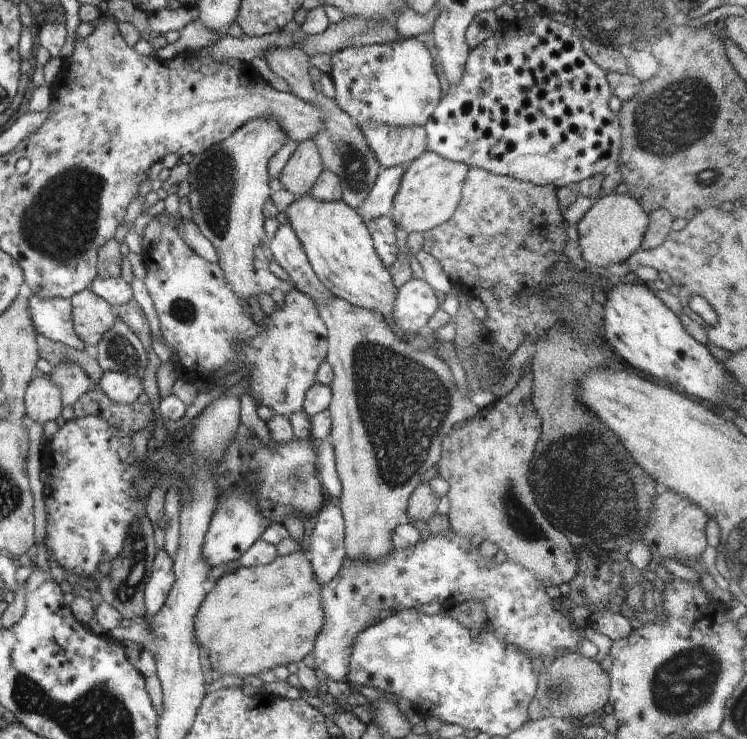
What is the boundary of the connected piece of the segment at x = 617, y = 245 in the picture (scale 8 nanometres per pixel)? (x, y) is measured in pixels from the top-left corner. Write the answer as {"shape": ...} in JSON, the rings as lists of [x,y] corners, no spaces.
{"shape":[[[610,193],[608,196],[605,194],[599,195],[590,210],[584,214],[577,224],[579,235],[576,243],[578,244],[578,248],[580,248],[580,254],[582,254],[582,258],[584,258],[587,265],[590,264],[590,266],[594,266],[599,270],[604,270],[608,266],[614,266],[614,264],[626,262],[636,250],[641,248],[641,242],[648,223],[649,215],[640,206],[640,203],[630,195],[619,195],[615,193]]]}

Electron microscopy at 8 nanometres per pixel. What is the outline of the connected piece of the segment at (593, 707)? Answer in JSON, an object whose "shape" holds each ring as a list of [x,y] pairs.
{"shape":[[[580,652],[556,658],[550,666],[542,668],[537,679],[536,694],[529,704],[529,718],[532,720],[542,720],[544,717],[577,720],[580,716],[598,712],[609,702],[609,674],[601,669],[594,658],[587,658]]]}

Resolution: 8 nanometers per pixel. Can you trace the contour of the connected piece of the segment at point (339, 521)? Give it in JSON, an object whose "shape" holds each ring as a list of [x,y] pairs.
{"shape":[[[331,502],[325,503],[314,520],[316,524],[312,527],[312,534],[308,537],[310,550],[307,555],[314,569],[318,584],[324,586],[340,572],[342,562],[344,562],[346,556],[346,548],[344,548],[344,519],[341,510]]]}

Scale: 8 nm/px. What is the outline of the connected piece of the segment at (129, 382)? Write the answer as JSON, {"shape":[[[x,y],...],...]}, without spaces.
{"shape":[[[103,371],[100,378],[100,390],[112,400],[122,404],[132,404],[143,392],[143,378],[126,374],[123,371]]]}

